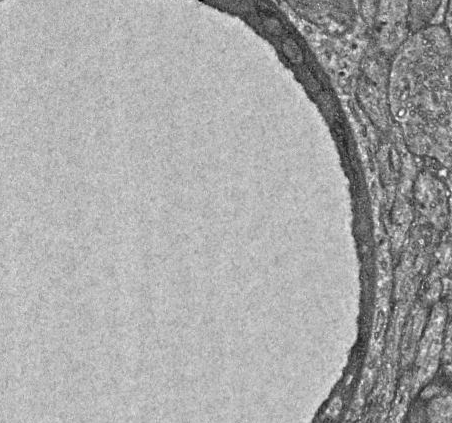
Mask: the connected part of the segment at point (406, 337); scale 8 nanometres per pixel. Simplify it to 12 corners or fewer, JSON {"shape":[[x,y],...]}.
{"shape":[[413,305],[400,343],[401,373],[410,371],[429,318]]}

